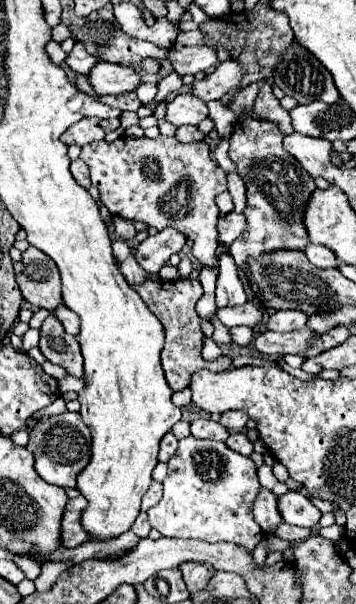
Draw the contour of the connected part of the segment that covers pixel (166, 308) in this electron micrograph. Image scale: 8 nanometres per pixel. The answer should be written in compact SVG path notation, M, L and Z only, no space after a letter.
M147 279L147 283L133 285L133 289L141 295L141 299L147 303L151 313L157 315L157 319L165 329L167 341L165 341L165 349L161 351L161 365L165 371L165 379L173 391L185 389L191 381L191 375L201 367L207 367L211 371L223 371L231 367L229 357L219 357L213 363L207 363L201 357L201 349L205 345L205 333L201 329L201 317L195 305L203 295L203 287L197 279L185 279L185 281L149 281Z

